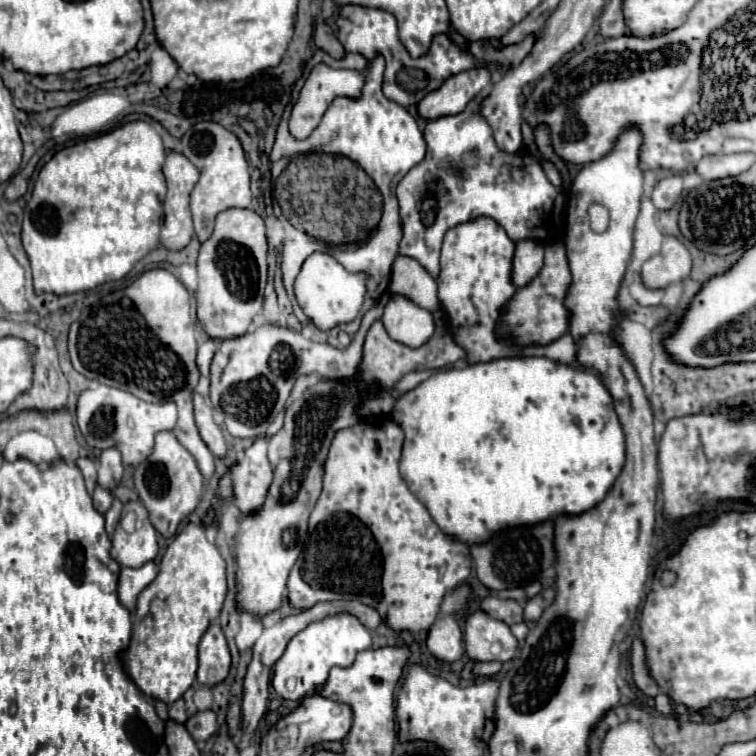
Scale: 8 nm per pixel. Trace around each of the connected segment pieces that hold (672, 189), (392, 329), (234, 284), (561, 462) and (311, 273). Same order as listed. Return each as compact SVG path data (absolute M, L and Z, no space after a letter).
M669 176L669 178L663 178L655 186L651 200L659 210L671 210L675 206L675 202L679 200L681 192L683 192L681 176Z
M393 295L389 300L383 312L383 326L393 340L409 348L423 346L435 330L431 312L401 295Z
M229 208L225 212L219 212L215 218L215 230L211 238L201 244L197 272L199 272L199 288L195 292L197 318L203 330L213 340L243 336L251 328L255 316L263 306L263 290L267 284L267 240L265 240L263 218L249 208Z
M497 358L439 372L403 394L391 416L405 432L399 466L403 480L433 520L467 544L483 542L507 526L589 510L605 498L625 462L625 436L601 378L547 358Z
M311 254L303 264L297 280L295 280L295 296L305 312L305 316L321 330L329 332L331 328L351 322L351 278L359 278L363 274L345 272L335 258L329 254Z

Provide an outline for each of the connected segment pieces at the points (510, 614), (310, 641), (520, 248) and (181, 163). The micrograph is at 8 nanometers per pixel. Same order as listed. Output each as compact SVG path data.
M485 596L481 600L481 610L485 610L491 618L501 620L505 624L523 622L523 606L515 600L501 600L495 596Z
M349 612L327 616L319 622L313 622L299 634L291 638L285 654L275 662L273 668L273 688L285 700L301 702L309 694L317 694L321 686L325 686L331 666L349 668L355 662L355 656L373 646L375 632L369 630L361 620Z
M519 240L515 248L515 286L523 288L535 278L543 266L543 244L535 240Z
M169 152L163 174L167 180L165 220L161 226L161 244L169 250L183 250L193 238L193 218L189 194L199 180L199 170L179 152Z

